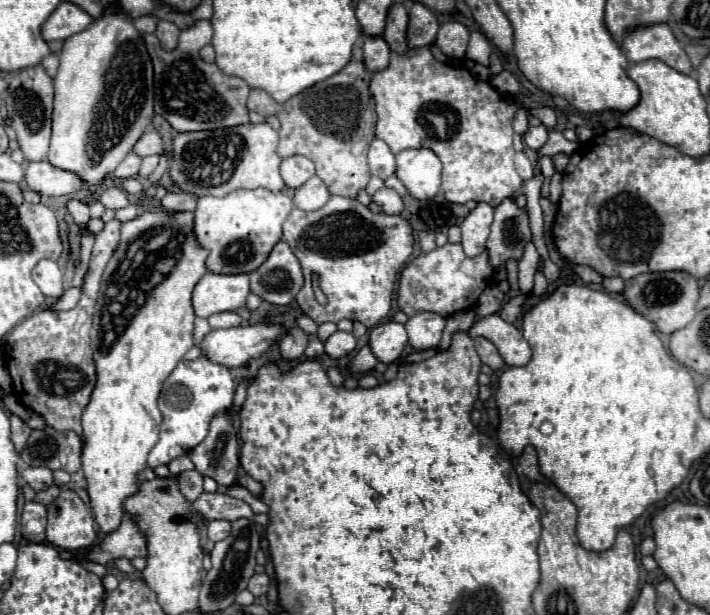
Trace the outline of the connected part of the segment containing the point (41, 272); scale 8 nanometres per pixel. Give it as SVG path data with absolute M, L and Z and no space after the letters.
M39 260L39 264L35 266L35 272L33 272L33 280L41 288L41 292L49 298L57 300L63 294L61 272L59 272L57 262L53 262L53 260Z

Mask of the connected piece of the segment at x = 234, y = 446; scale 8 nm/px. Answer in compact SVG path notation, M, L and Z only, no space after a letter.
M219 414L213 418L209 436L203 444L195 446L189 452L195 470L205 478L213 478L217 484L231 486L239 468L239 444L235 428L229 420L229 414Z

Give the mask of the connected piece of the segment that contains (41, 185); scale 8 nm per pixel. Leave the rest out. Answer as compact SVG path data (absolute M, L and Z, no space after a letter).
M49 160L31 162L25 172L27 186L39 194L45 196L63 196L63 194L75 194L81 188L87 188L75 172L67 172L61 168L55 168Z

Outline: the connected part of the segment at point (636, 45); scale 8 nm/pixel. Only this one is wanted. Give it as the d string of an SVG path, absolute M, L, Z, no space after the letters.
M667 24L633 30L623 38L623 52L629 62L643 62L657 58L681 74L691 74L691 62L681 44L675 40Z

